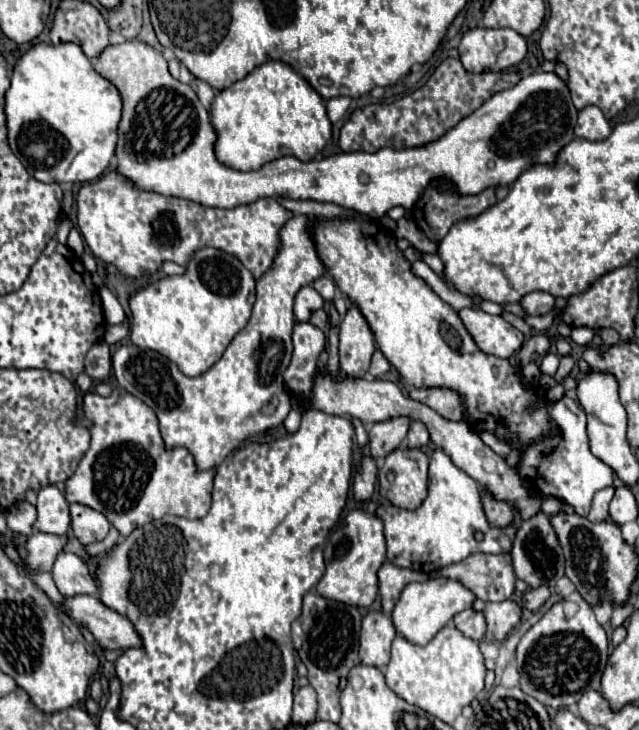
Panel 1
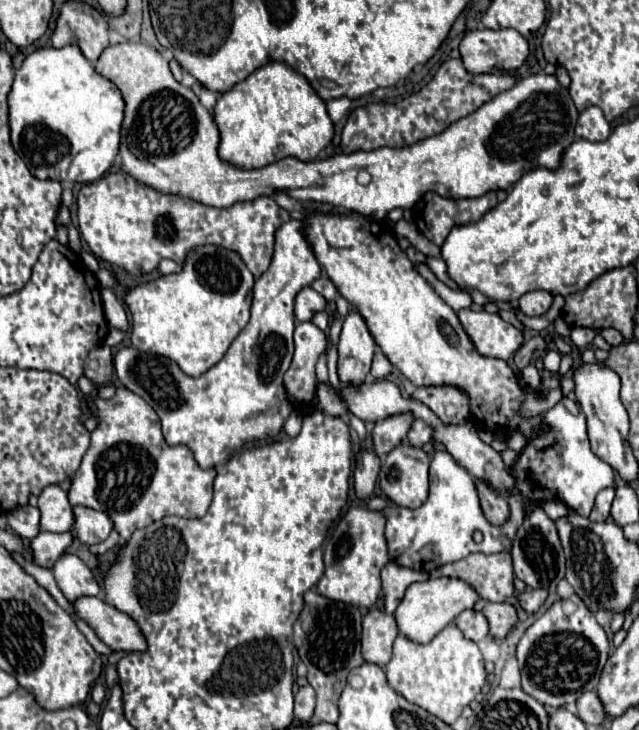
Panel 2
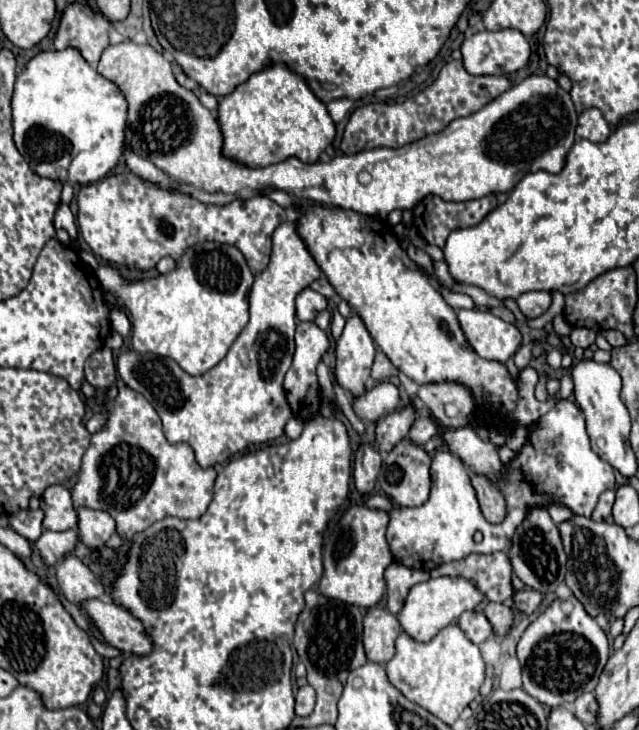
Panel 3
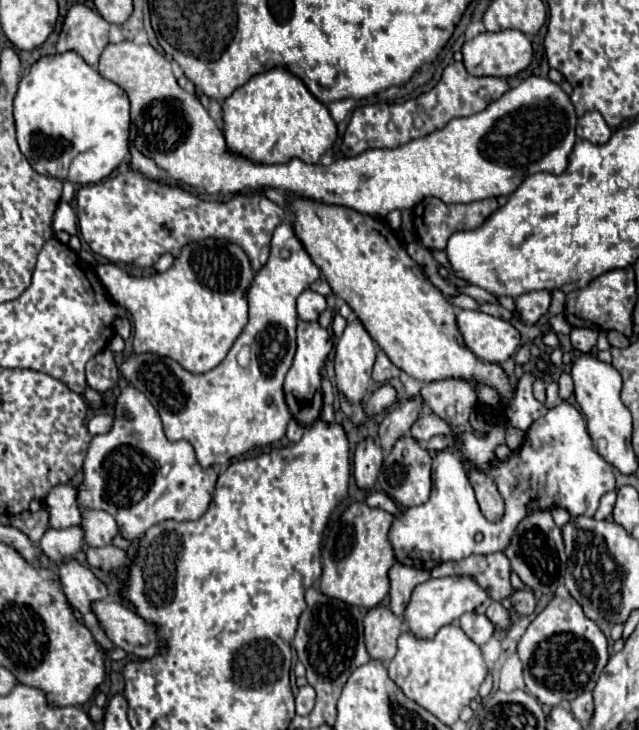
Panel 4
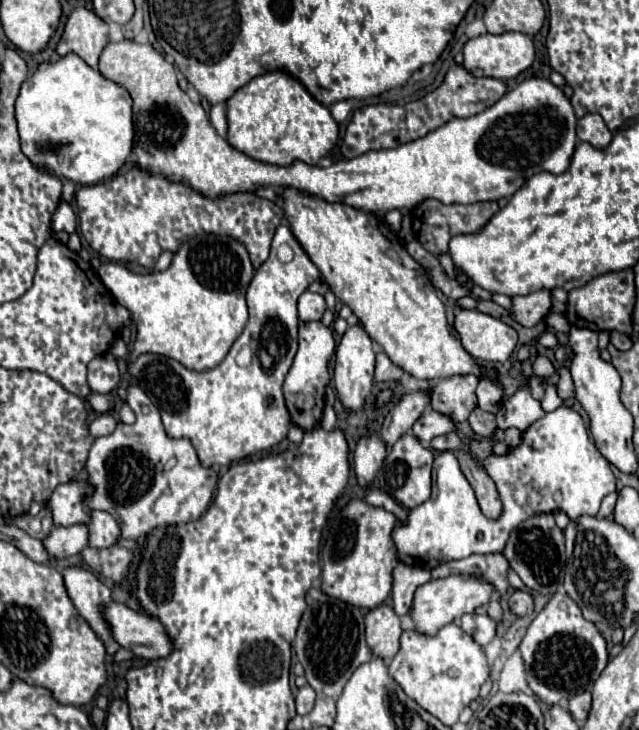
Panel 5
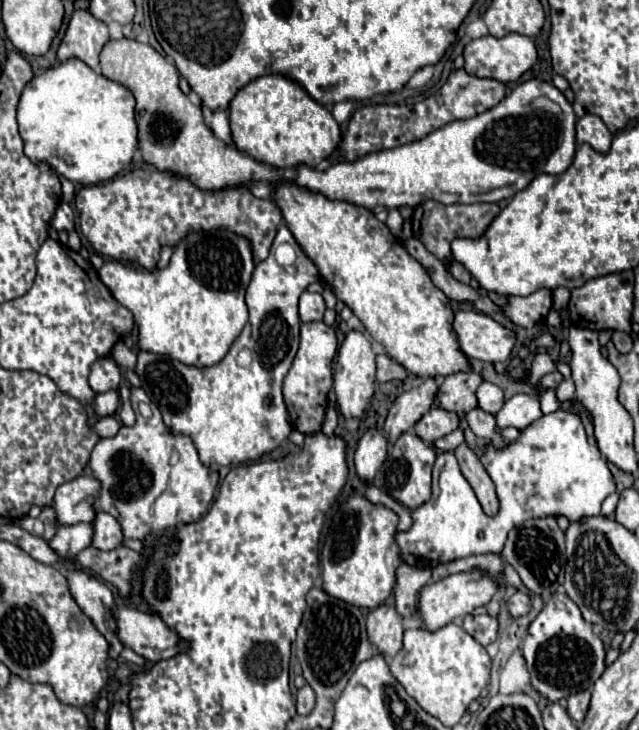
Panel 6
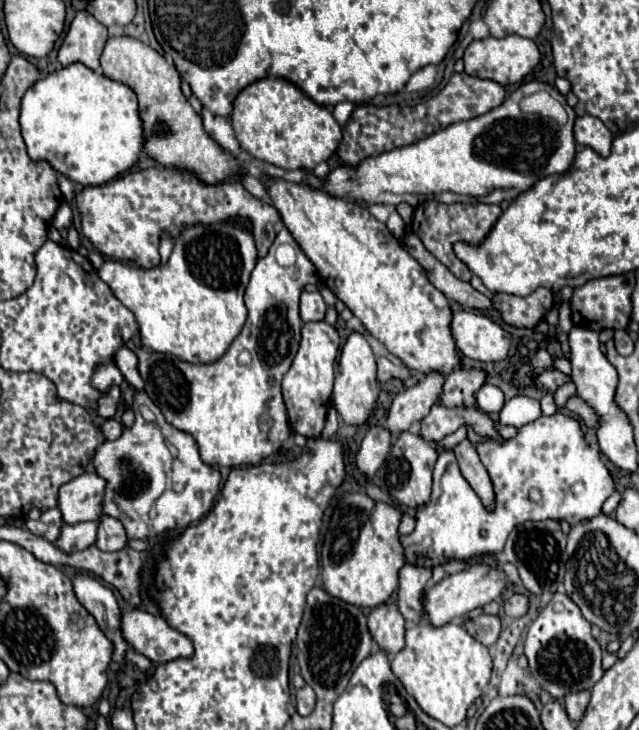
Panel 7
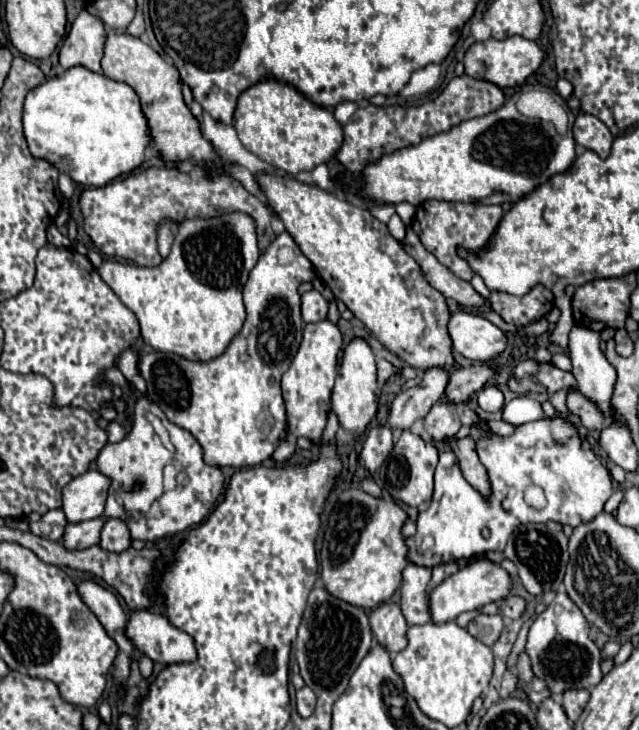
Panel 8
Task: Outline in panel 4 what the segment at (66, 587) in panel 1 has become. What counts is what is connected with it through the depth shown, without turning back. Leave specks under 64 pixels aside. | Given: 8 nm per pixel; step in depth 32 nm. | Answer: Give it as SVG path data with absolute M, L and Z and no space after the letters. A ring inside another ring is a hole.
M74 560L60 566L58 576L60 576L68 602L80 610L86 626L90 628L94 638L102 644L102 648L112 652L116 646L112 644L112 640L108 640L104 628L100 628L100 622L96 620L96 614L92 612L92 604L96 604L96 600L108 598L108 588L90 572L90 568Z

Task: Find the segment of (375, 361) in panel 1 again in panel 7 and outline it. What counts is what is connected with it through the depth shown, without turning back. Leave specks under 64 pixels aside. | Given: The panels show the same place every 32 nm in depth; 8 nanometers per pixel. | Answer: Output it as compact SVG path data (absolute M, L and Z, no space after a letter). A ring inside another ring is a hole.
M378 358L376 364L378 382L387 382L392 378L407 380L412 376L406 366L393 364L388 358Z

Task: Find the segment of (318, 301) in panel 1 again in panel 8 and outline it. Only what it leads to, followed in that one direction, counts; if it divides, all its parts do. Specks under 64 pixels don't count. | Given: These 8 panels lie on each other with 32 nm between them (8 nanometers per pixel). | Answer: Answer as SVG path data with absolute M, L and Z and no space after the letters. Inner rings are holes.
M318 290L302 294L302 318L306 322L320 322L328 316L328 302Z

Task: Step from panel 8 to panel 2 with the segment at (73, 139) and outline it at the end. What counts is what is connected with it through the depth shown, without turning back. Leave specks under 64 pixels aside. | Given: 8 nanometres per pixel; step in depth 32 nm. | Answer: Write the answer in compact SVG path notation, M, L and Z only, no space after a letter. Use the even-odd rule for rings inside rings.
M64 46L64 48L38 48L32 52L22 68L16 72L12 92L8 96L10 108L10 128L12 128L12 144L20 158L28 164L30 172L42 180L76 180L80 184L94 182L108 172L118 158L120 150L120 130L124 122L124 98L120 90L104 76L100 76L92 64L84 58L78 46ZM80 152L88 152L90 156L84 158L84 170L70 170L72 162Z

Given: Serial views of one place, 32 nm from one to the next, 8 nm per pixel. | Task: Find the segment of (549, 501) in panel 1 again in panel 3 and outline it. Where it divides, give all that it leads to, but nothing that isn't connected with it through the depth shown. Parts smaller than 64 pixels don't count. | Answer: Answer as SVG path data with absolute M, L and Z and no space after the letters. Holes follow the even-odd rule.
M550 504L546 507L552 520L558 525L559 523L569 520L572 517L572 512L565 506L558 504Z

